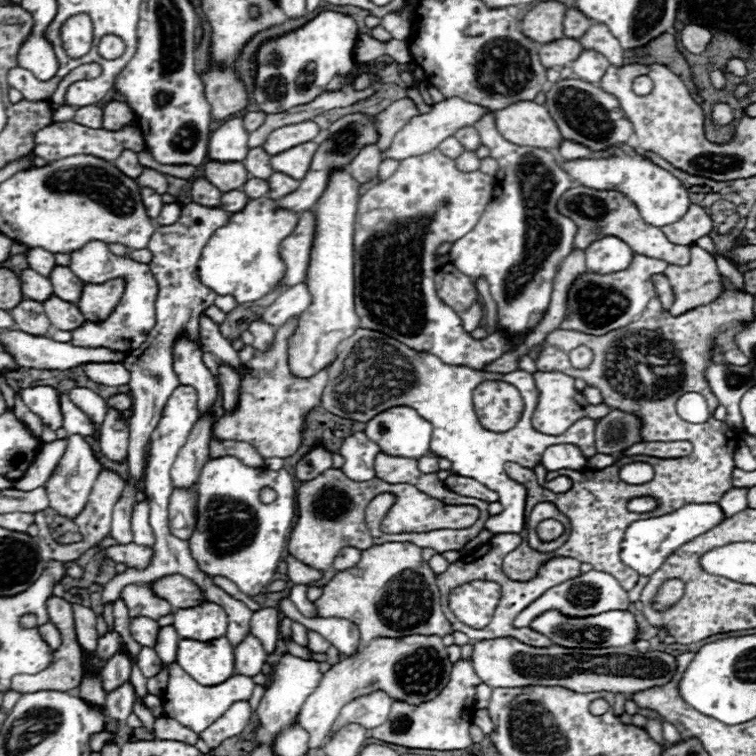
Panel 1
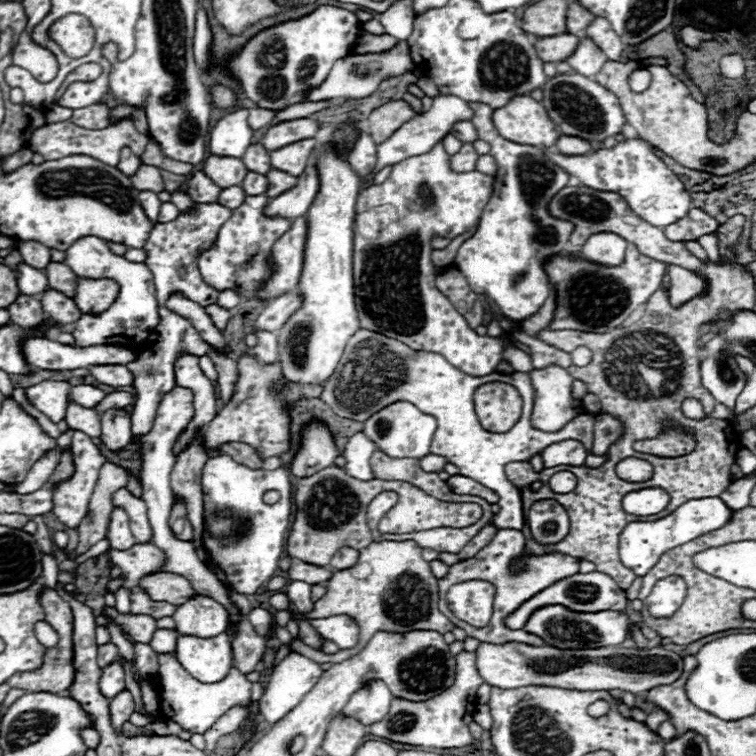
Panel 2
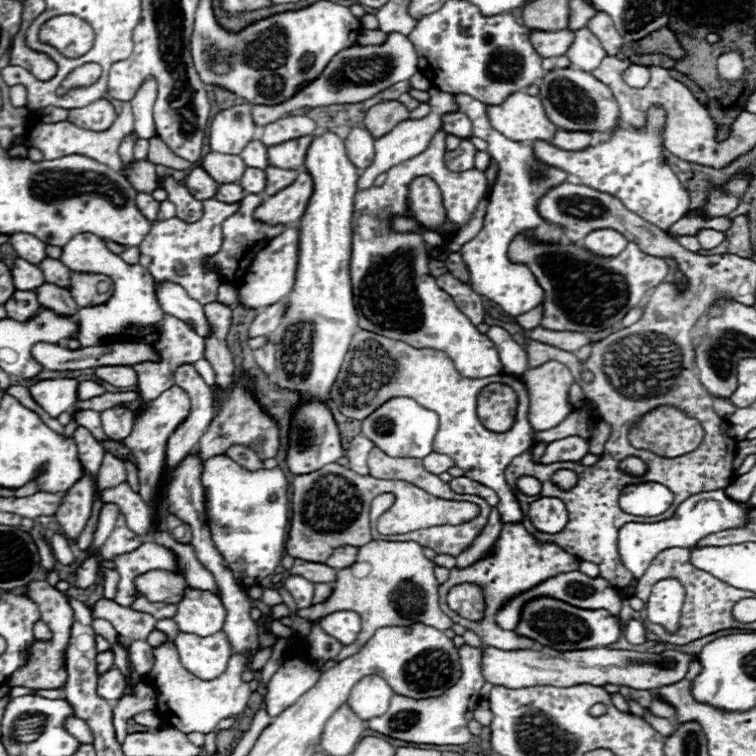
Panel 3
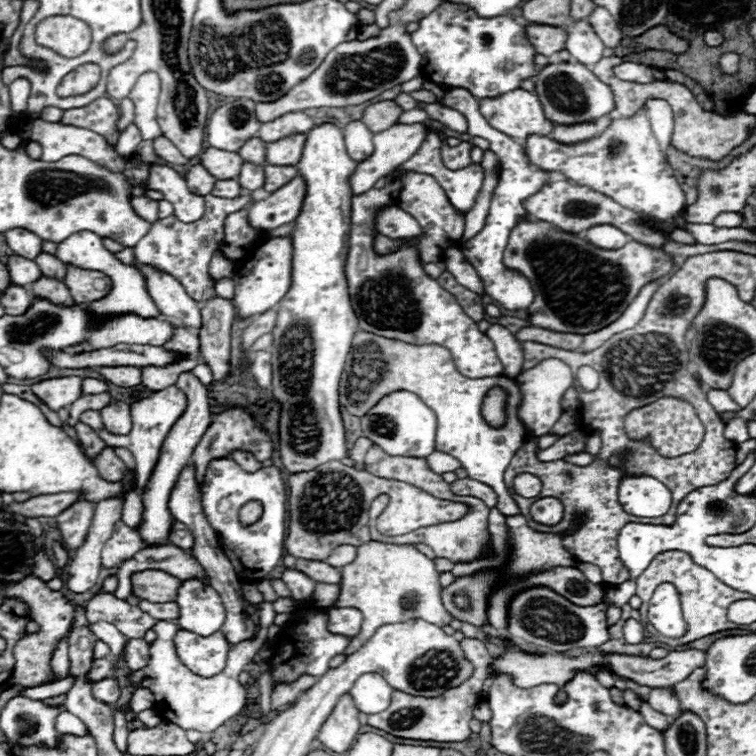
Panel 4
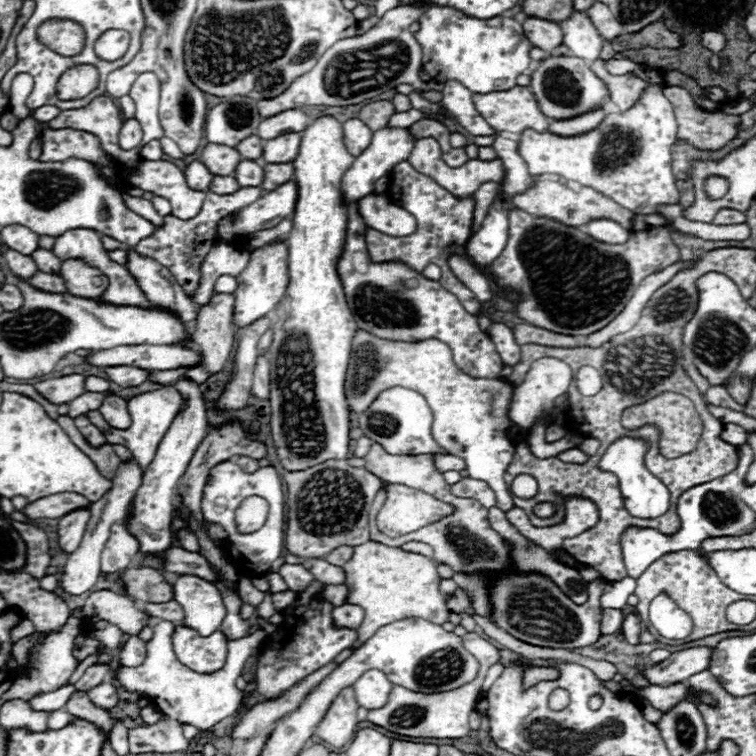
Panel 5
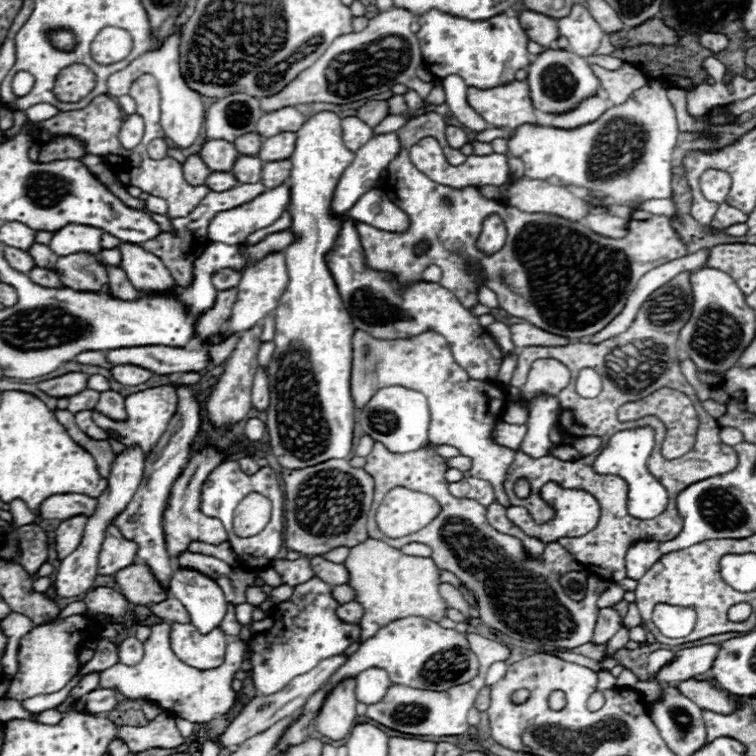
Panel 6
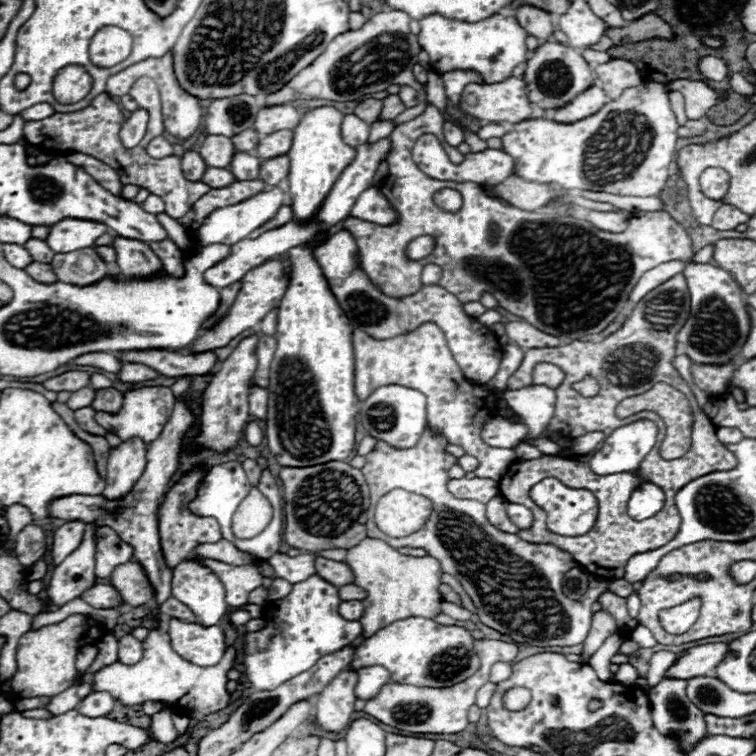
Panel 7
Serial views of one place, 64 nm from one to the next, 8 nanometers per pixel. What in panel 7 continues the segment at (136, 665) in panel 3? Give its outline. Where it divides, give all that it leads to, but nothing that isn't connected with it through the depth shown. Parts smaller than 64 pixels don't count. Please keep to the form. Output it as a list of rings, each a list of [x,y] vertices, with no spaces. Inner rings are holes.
[[[132,634],[120,638],[120,648],[118,648],[118,662],[122,664],[136,664],[142,658],[142,642],[136,640]]]

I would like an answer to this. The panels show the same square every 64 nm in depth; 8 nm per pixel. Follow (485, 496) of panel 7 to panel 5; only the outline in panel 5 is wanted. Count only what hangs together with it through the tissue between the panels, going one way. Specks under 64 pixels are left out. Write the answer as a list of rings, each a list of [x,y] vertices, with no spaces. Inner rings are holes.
[[[462,478],[460,482],[452,484],[452,494],[460,496],[460,498],[474,498],[478,500],[482,506],[492,508],[496,504],[496,494],[492,492],[492,488],[482,482],[482,480],[472,480],[472,478]]]

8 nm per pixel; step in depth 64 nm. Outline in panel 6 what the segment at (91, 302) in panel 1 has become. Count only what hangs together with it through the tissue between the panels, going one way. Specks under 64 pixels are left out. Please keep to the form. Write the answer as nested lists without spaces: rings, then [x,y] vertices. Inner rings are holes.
[[[70,254],[58,260],[54,268],[64,286],[78,292],[98,292],[108,286],[108,274],[104,266],[90,254]]]

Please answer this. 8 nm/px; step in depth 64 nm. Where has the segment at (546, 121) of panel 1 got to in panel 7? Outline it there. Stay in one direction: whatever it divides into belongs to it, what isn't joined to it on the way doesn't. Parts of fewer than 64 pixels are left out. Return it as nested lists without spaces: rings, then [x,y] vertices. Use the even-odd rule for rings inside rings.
[[[514,76],[498,84],[468,84],[462,92],[462,110],[478,120],[498,124],[532,118],[526,82]]]

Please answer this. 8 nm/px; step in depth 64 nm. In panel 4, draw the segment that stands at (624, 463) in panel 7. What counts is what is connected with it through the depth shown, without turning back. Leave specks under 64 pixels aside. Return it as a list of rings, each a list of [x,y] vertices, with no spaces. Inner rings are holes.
[[[624,476],[620,504],[624,512],[637,517],[662,516],[672,502],[670,490],[650,476]]]

